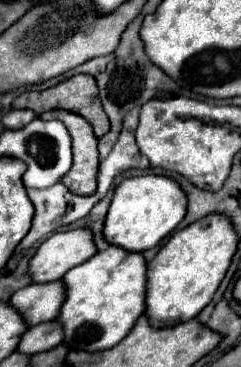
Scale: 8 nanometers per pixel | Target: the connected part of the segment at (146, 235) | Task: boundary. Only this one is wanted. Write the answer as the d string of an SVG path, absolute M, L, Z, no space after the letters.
M136 176L124 180L112 198L108 208L108 216L104 222L104 238L108 244L120 246L128 252L144 252L158 246L186 216L186 196L182 196L182 188L168 176Z

